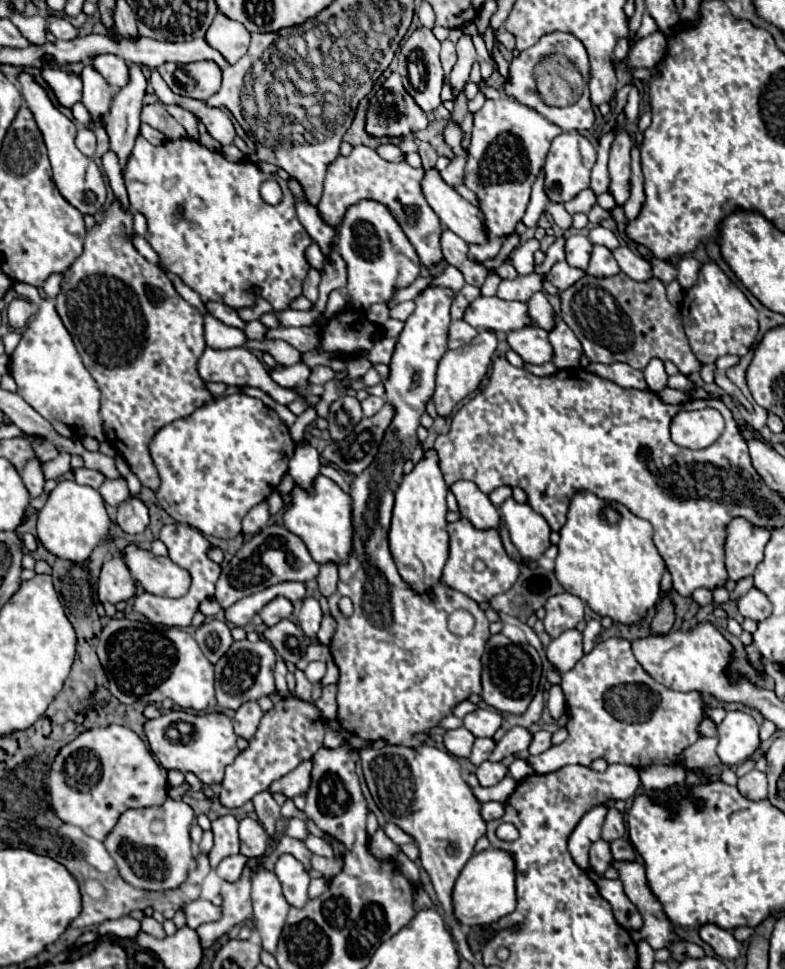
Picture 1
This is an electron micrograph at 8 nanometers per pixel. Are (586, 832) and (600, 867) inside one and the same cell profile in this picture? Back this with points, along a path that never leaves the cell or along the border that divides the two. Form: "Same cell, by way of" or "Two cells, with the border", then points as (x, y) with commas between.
Two cells, with the border (589, 865), (588, 858), (591, 845), (601, 838)

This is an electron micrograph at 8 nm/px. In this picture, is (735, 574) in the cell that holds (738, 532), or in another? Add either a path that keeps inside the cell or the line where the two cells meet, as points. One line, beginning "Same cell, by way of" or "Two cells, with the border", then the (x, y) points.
Same cell, by way of (732, 553)

